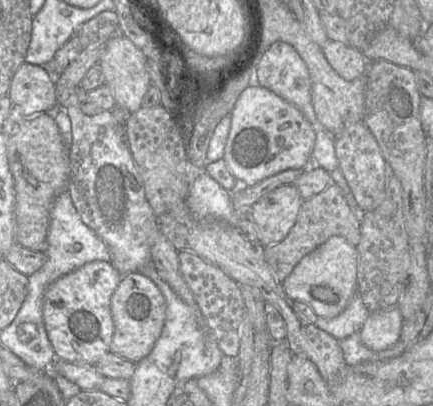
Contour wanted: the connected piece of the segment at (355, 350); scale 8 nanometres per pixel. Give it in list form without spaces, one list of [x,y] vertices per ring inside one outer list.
[[[358,332],[340,340],[339,345],[342,349],[345,363],[348,366],[369,362],[385,361],[400,356],[404,351],[404,344],[401,341],[383,351],[372,351],[367,348],[360,340]]]

